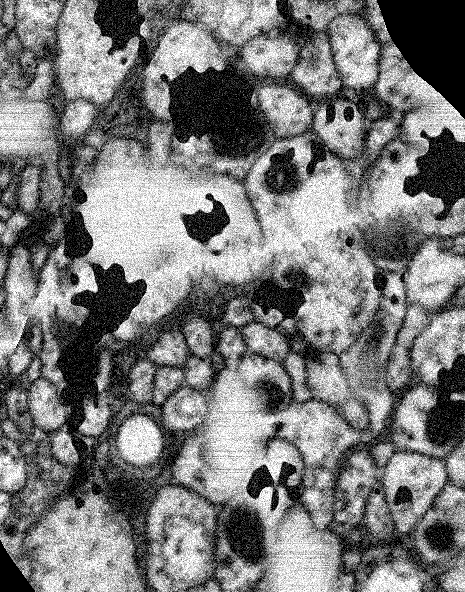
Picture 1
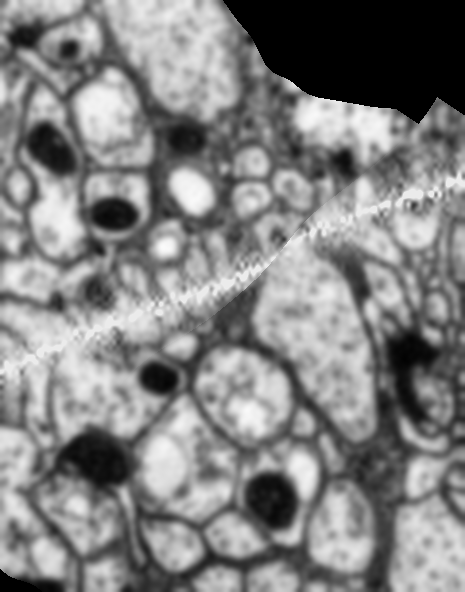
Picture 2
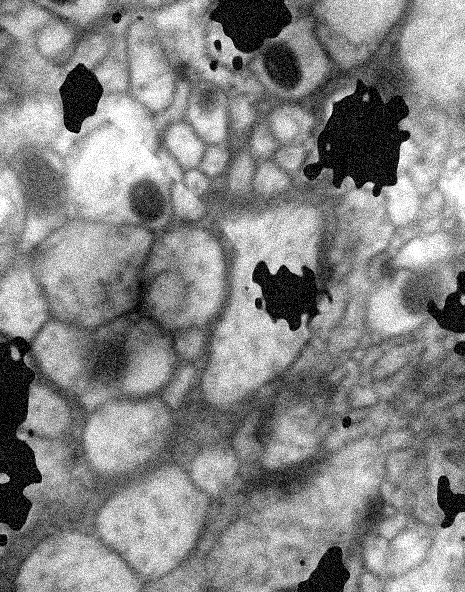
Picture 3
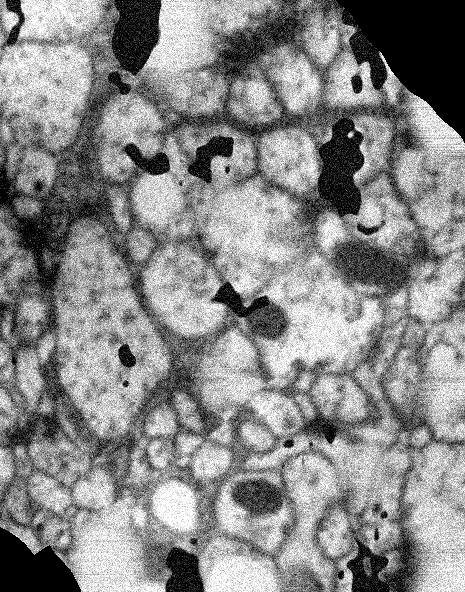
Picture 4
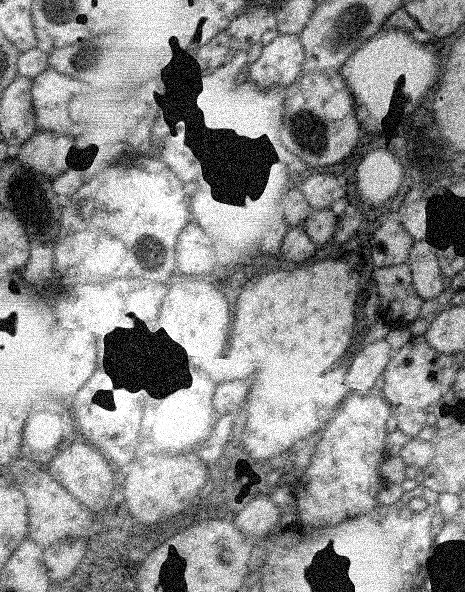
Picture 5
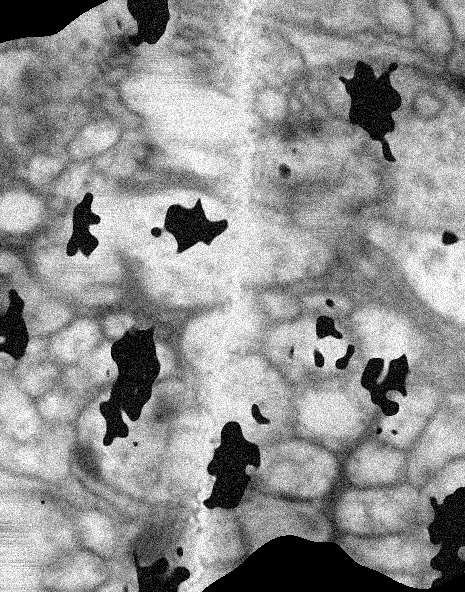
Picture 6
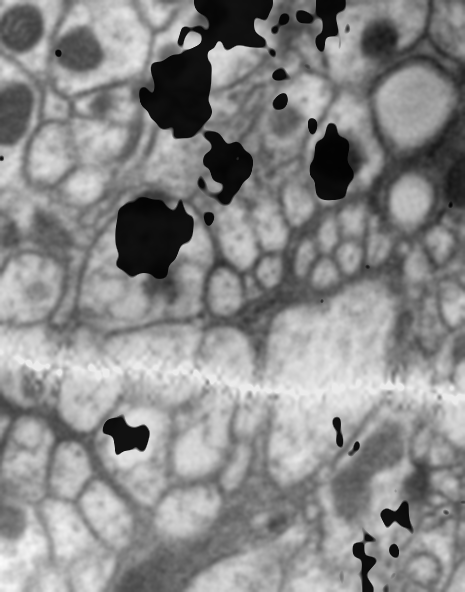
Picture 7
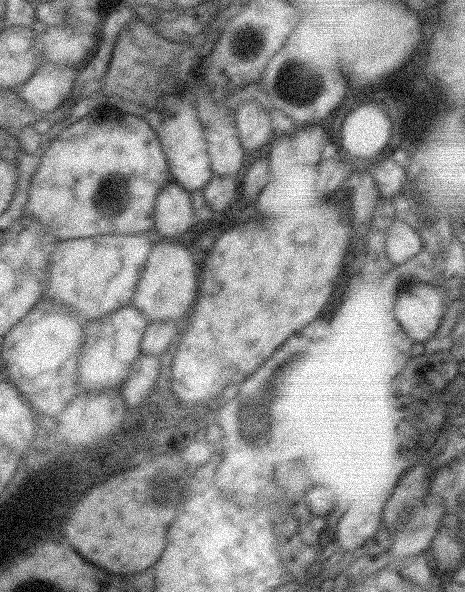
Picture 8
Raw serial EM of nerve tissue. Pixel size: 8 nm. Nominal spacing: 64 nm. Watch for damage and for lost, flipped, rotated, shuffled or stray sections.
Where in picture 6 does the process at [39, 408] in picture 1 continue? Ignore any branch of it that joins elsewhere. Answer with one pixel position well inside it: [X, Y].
[96, 136]

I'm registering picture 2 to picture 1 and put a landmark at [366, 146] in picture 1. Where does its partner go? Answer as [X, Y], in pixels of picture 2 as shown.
[145, 540]

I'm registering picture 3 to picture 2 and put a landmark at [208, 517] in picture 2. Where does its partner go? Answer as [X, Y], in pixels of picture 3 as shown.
[61, 321]

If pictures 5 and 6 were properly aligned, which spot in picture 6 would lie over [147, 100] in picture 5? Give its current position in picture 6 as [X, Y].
[24, 457]

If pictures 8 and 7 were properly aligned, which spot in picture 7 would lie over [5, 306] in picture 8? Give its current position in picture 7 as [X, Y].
[93, 399]

